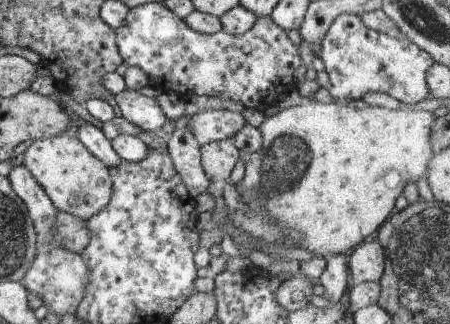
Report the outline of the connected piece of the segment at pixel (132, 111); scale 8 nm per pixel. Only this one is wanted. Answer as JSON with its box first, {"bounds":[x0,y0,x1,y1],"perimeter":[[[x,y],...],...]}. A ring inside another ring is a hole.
{"bounds":[115,89,165,133],"perimeter":[[[125,89],[115,95],[121,114],[143,132],[159,133],[165,124],[165,113],[156,100],[133,89]]]}

